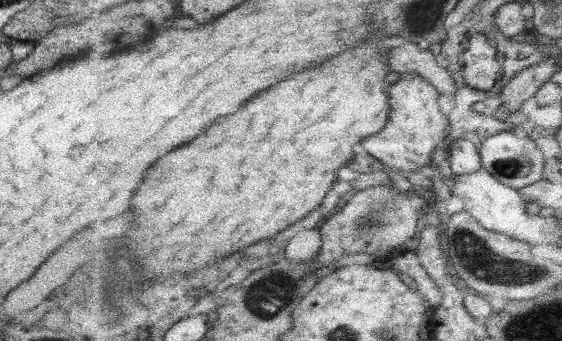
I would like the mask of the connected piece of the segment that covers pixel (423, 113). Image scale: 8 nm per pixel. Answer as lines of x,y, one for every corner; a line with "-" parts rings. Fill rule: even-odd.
421,75
399,77
389,88
391,114
389,123
379,134
363,140
362,147
379,162
400,176
409,172
423,172
432,163
431,154
437,146
447,147
451,122
439,108
439,91

